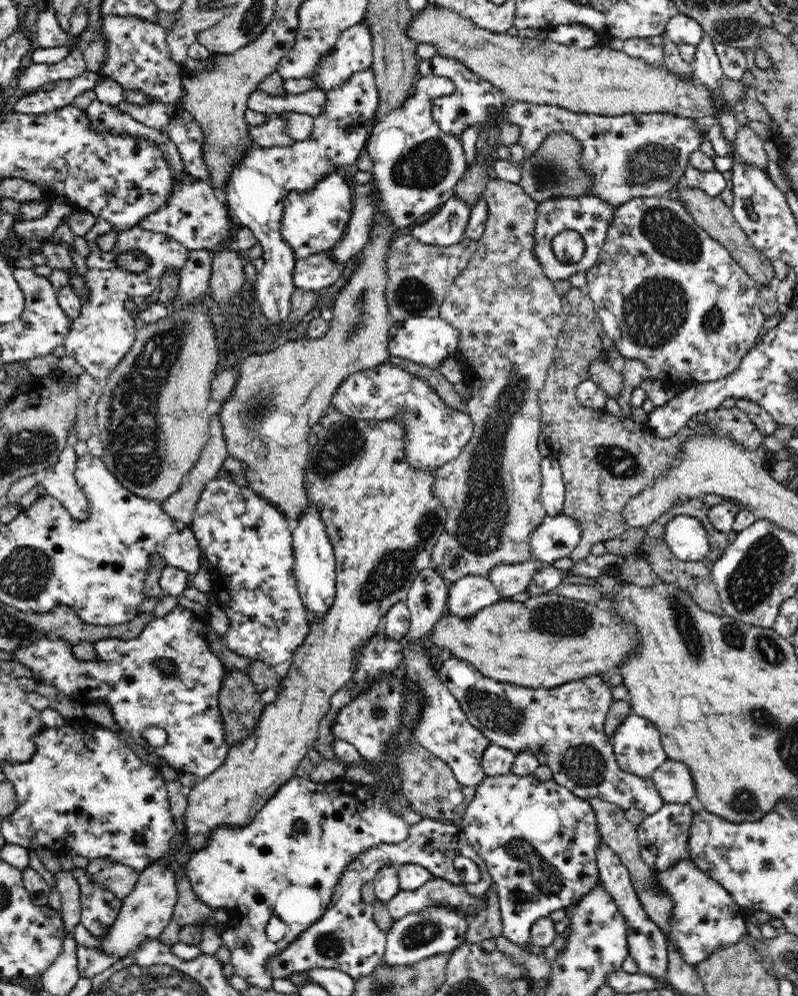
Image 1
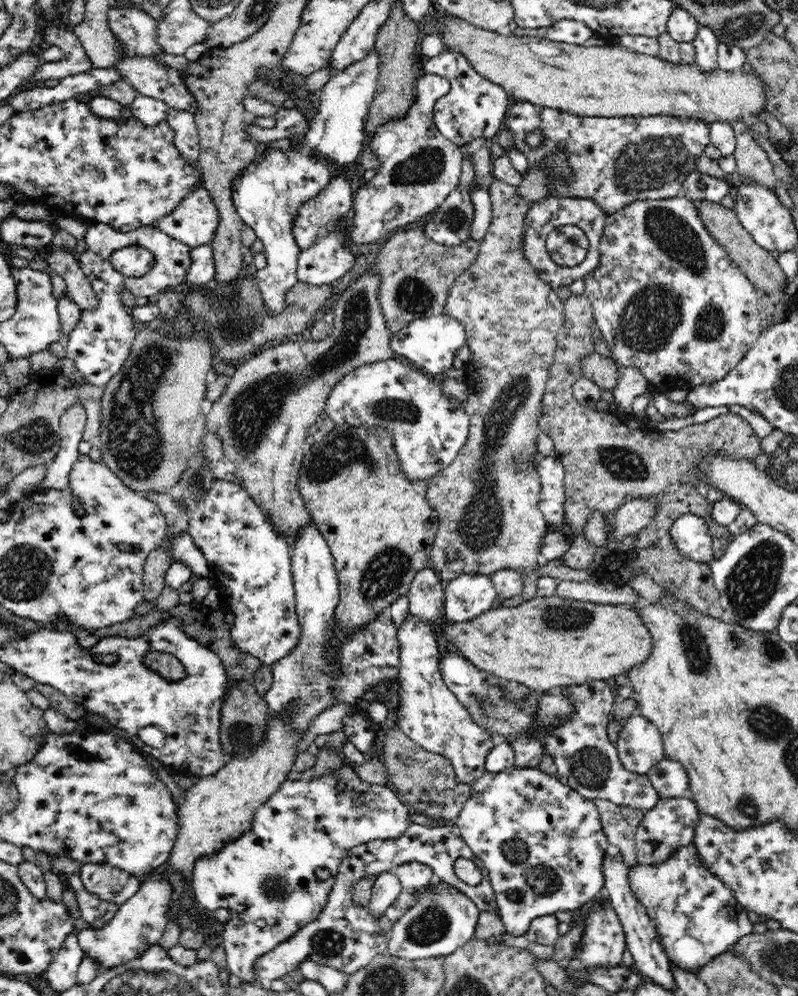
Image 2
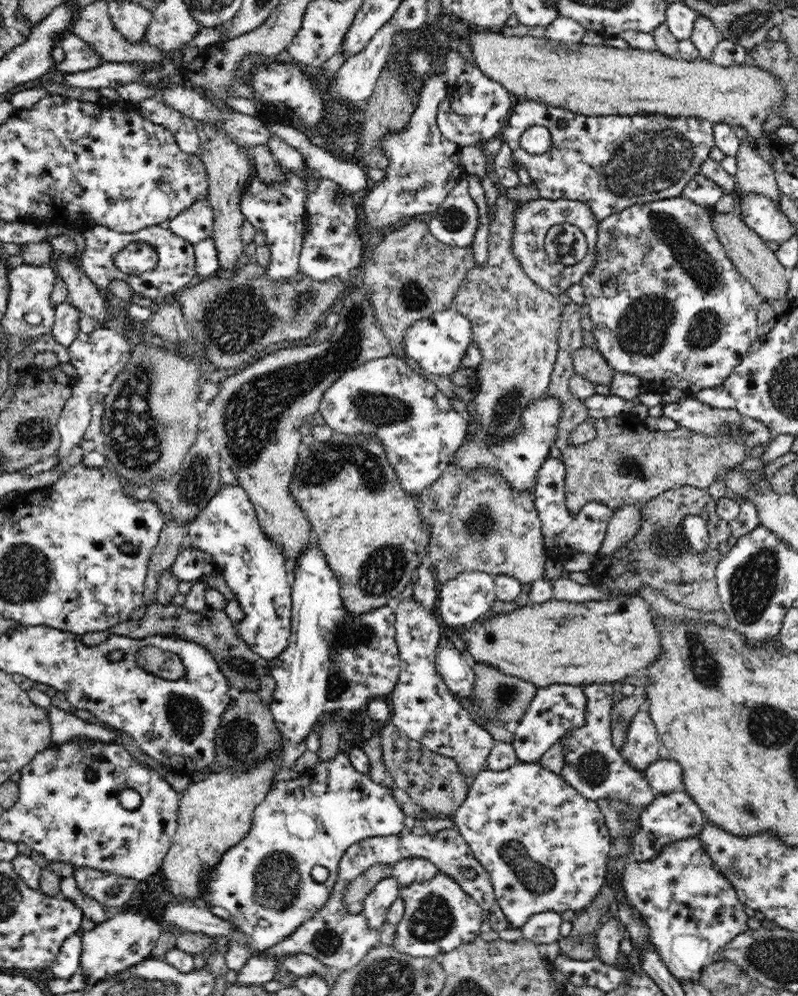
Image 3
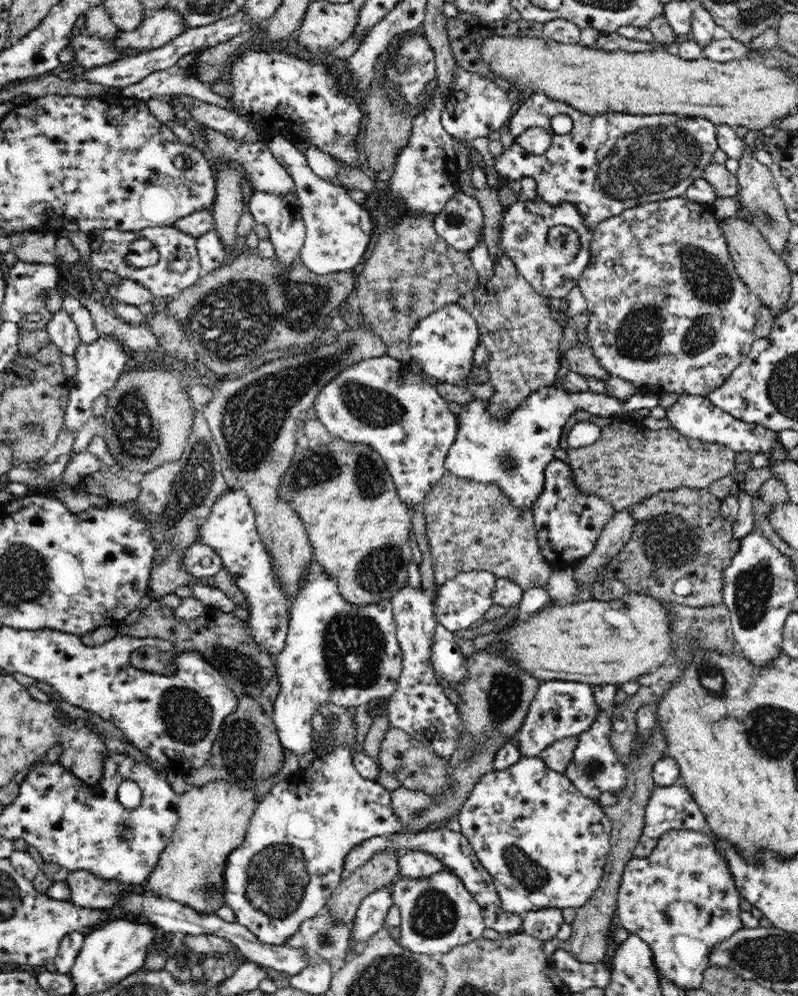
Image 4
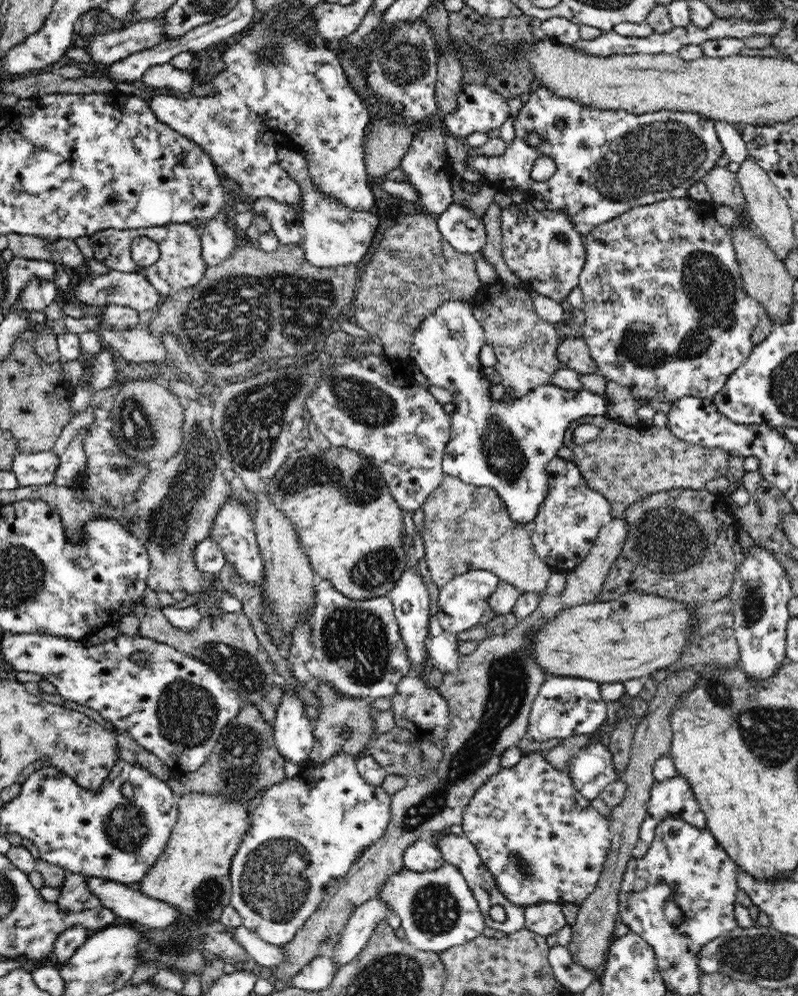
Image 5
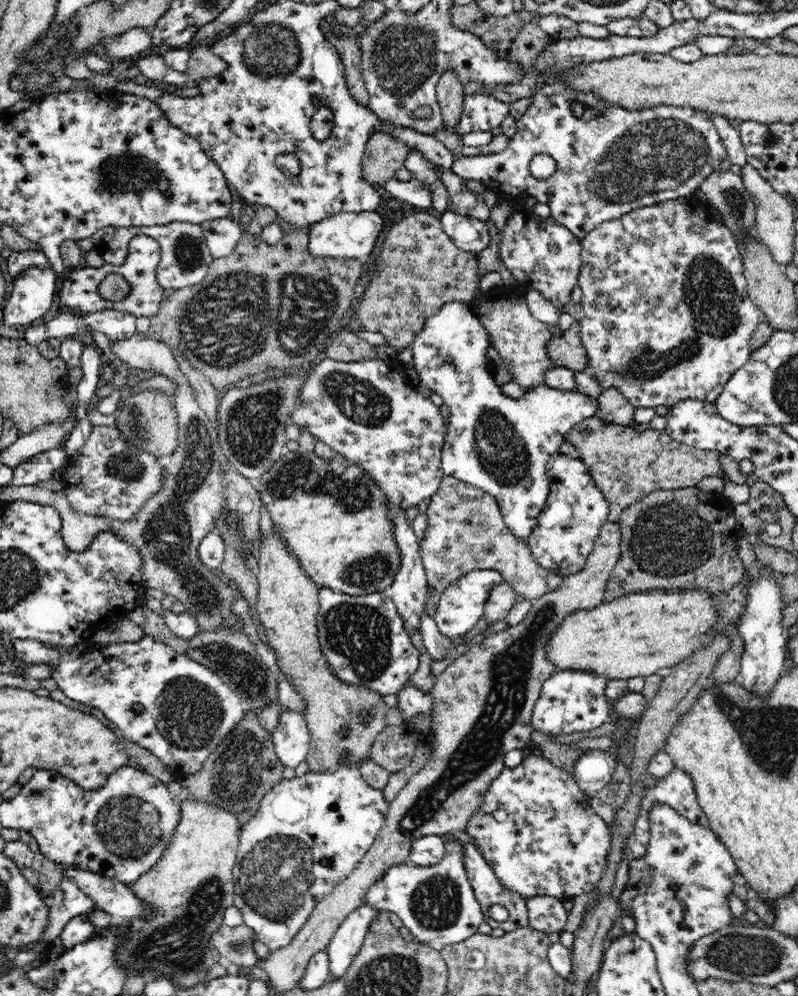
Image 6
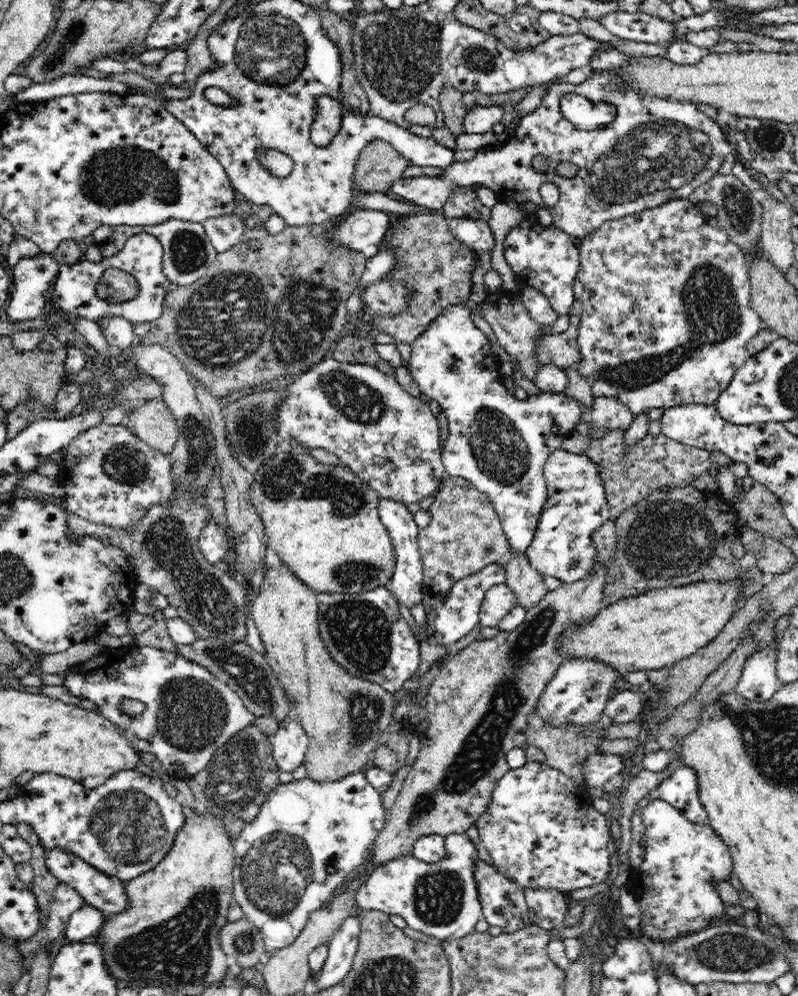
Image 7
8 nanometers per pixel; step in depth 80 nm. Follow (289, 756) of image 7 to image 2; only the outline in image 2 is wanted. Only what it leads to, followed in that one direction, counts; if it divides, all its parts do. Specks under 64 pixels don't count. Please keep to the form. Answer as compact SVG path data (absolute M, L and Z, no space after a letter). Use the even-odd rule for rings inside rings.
M314 521L297 534L296 542L292 545L291 569L296 613L300 621L300 640L288 652L288 656L271 665L273 684L263 699L271 715L280 715L292 727L292 731L304 732L312 720L329 706L339 702L356 706L356 700L374 686L396 679L399 675L400 647L397 628L385 611L368 622L366 627L344 636L344 644L336 650L340 664L336 662L336 668L331 668L325 659L325 650L337 627L335 608L340 601L340 582L332 552Z

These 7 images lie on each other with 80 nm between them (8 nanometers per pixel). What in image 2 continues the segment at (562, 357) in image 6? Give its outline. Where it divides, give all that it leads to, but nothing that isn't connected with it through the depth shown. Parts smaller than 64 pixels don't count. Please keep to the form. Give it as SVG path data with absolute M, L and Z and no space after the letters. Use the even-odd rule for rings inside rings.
M592 352L580 360L580 369L582 376L592 380L600 388L611 391L616 388L618 369L614 360Z

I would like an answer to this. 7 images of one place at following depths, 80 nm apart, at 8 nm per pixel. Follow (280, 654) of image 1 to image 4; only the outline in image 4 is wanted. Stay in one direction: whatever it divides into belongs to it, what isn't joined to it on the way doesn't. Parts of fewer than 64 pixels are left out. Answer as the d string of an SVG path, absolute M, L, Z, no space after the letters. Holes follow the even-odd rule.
M230 489L217 498L217 501L212 505L210 514L204 521L203 526L199 528L199 539L200 543L210 546L210 548L214 550L214 553L220 556L223 567L227 572L232 574L236 586L244 593L246 602L249 604L247 632L249 632L252 640L271 656L277 655L285 647L287 641L287 632L291 617L291 614L289 613L290 606L288 599L286 599L286 595L284 595L284 590L282 590L282 585L280 585L280 581L276 579L276 575L274 574L273 559L268 553L268 550L264 547L259 532L256 530L255 512L251 507L249 496L243 489Z

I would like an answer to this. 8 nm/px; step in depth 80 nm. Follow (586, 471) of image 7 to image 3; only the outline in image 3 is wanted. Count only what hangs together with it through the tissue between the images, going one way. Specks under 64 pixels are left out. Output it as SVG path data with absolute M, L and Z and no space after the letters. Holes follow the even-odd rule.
M553 457L543 462L538 470L538 484L535 486L534 504L542 521L542 535L547 555L557 563L563 563L578 552L598 554L602 547L608 522L613 509L600 502L588 502L578 514L572 516L565 503L566 468L560 459Z

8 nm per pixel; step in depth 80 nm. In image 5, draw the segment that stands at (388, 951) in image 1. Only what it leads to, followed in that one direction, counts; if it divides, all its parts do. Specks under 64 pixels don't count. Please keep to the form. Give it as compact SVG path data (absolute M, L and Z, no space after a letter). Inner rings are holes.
M444 862L440 868L430 872L412 872L402 868L390 876L379 892L379 898L402 919L401 927L406 933L407 944L420 951L441 954L483 935L485 929L478 902L454 864Z

